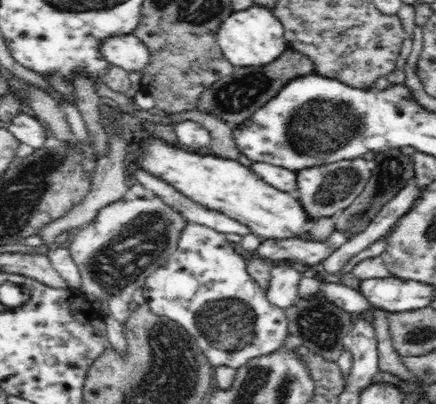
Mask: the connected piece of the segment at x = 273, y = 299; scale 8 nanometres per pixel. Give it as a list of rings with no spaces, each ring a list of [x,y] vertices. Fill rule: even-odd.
[[[282,261],[280,265],[271,269],[269,286],[265,289],[266,299],[272,305],[284,309],[299,300],[297,295],[298,284],[304,278],[289,263],[294,263],[294,261]]]

